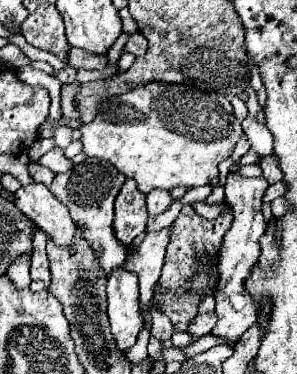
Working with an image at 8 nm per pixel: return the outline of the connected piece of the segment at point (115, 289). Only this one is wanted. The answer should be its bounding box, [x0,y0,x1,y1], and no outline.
[107,268,143,352]

